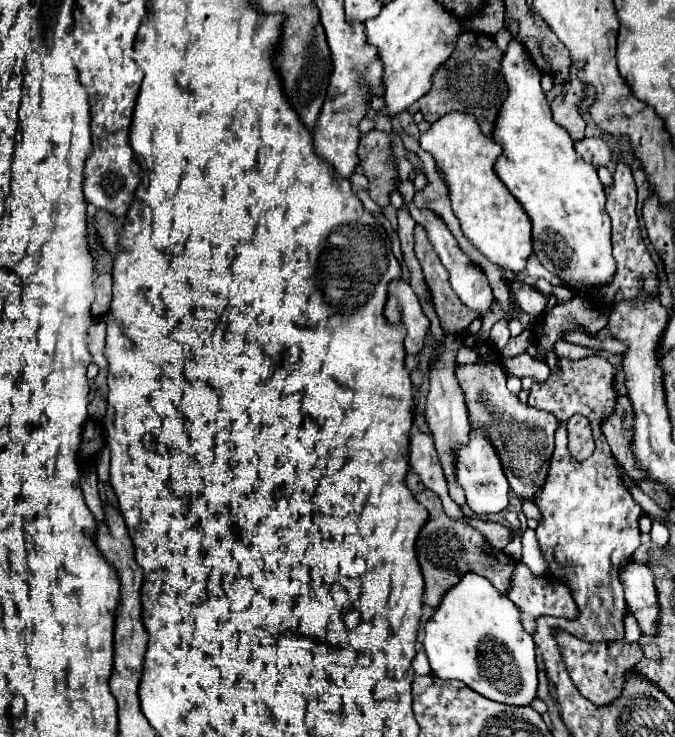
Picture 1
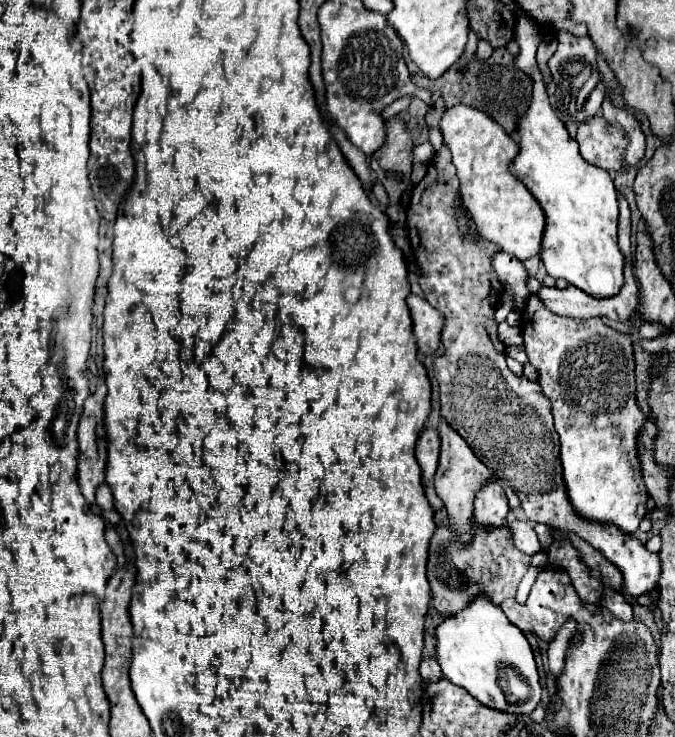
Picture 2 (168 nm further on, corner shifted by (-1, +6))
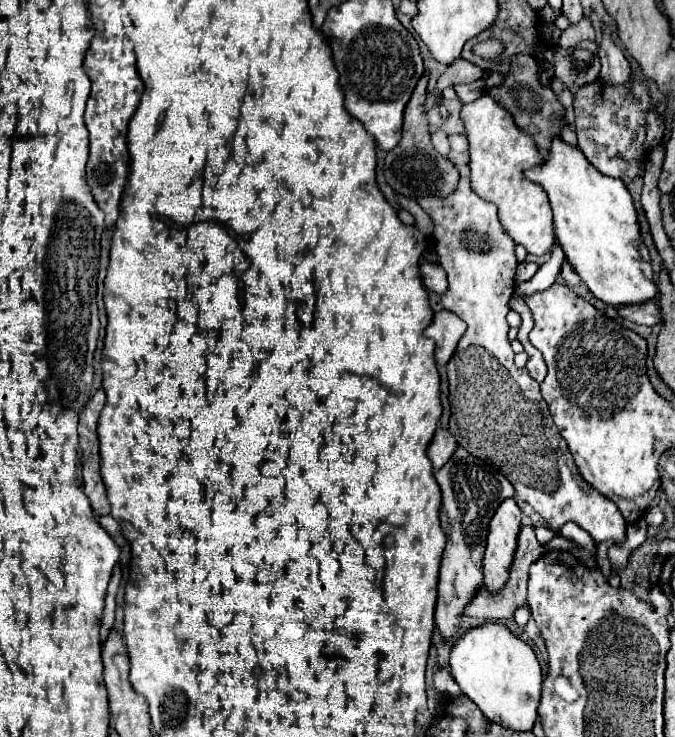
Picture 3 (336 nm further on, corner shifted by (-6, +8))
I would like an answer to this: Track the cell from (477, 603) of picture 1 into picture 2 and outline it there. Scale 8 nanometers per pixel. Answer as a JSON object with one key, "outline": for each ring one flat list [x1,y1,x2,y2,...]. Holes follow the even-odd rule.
{"outline":[[477,594,467,610,445,618,435,630,435,640,443,676,465,688,481,704,513,714,531,714,537,708,541,684,533,650,525,634,509,622,501,606,489,602,487,594]]}

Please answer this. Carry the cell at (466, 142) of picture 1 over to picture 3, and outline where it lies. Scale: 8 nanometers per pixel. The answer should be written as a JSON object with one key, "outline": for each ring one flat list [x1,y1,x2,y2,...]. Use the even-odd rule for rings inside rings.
{"outline":[[484,94,478,100,464,104,462,108,462,120,466,126,466,136,470,142,470,170,472,170,472,190,482,196,488,202,494,202,498,206,498,216,500,222,504,226,506,232,510,232,512,240,516,244,522,244,530,254,542,256,546,254,554,244,556,244,556,236,554,236,554,226,552,226,552,208,548,202,546,192,538,186,532,184,526,176,524,170,530,170,538,164,542,164,542,154,538,152,532,136,526,136,516,124,514,118,506,112,506,108,502,108,502,104,498,104,492,96]]}

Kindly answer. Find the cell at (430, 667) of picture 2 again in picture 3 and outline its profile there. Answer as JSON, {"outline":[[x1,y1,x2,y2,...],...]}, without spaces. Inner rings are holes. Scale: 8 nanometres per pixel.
{"outline":[[438,670,434,674,434,682,432,686,442,692,442,694,448,694,448,696,462,696,462,692,458,692,458,684,454,684,454,678,450,676,448,670]]}

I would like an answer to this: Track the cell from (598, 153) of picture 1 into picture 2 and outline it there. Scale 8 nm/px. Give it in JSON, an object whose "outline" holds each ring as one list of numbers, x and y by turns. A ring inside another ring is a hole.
{"outline":[[595,116,579,124,577,138,581,156,603,168,603,170,619,170,623,164,623,152,627,146,625,134,613,128,605,118]]}

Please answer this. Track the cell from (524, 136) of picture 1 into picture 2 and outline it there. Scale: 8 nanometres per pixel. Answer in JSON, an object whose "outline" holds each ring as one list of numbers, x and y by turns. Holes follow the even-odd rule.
{"outline":[[521,14,515,26,515,42,519,44,515,66,533,78,533,96,529,108,517,120,519,154,509,164,509,170,529,188,545,212,547,222,539,256,549,276,555,280,563,278,595,298,611,298,623,286,623,254,617,246,619,210,615,186,609,172,581,158,577,142,551,108,543,72,535,60,541,38,539,26,527,14]]}

